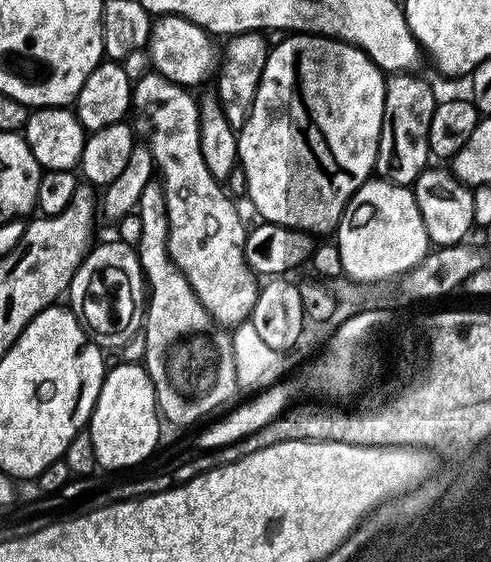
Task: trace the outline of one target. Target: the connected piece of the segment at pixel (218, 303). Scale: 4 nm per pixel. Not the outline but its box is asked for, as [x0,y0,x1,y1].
[130,73,261,329]

